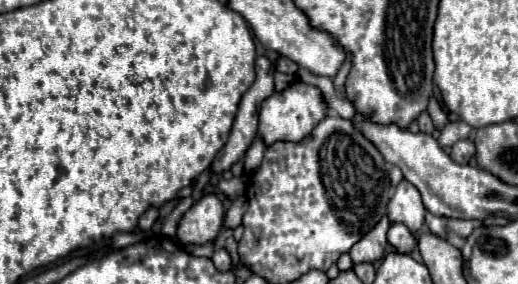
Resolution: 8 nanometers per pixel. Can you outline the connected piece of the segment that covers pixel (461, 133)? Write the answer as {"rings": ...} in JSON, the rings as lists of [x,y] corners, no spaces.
{"rings":[[[462,120],[448,122],[442,128],[442,132],[438,136],[438,142],[440,142],[440,146],[452,146],[454,142],[458,142],[462,138],[468,138],[468,132],[470,132],[470,126],[466,122],[462,122]]]}

